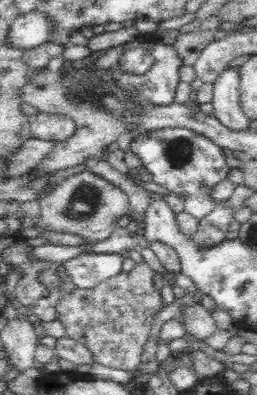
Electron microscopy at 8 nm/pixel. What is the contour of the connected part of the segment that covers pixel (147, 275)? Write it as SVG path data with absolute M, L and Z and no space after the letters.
M143 259L131 271L123 271L94 288L73 289L56 309L57 319L67 330L66 336L85 345L95 364L133 372L151 337L155 315L166 307L160 290L155 288L154 277L153 268Z

